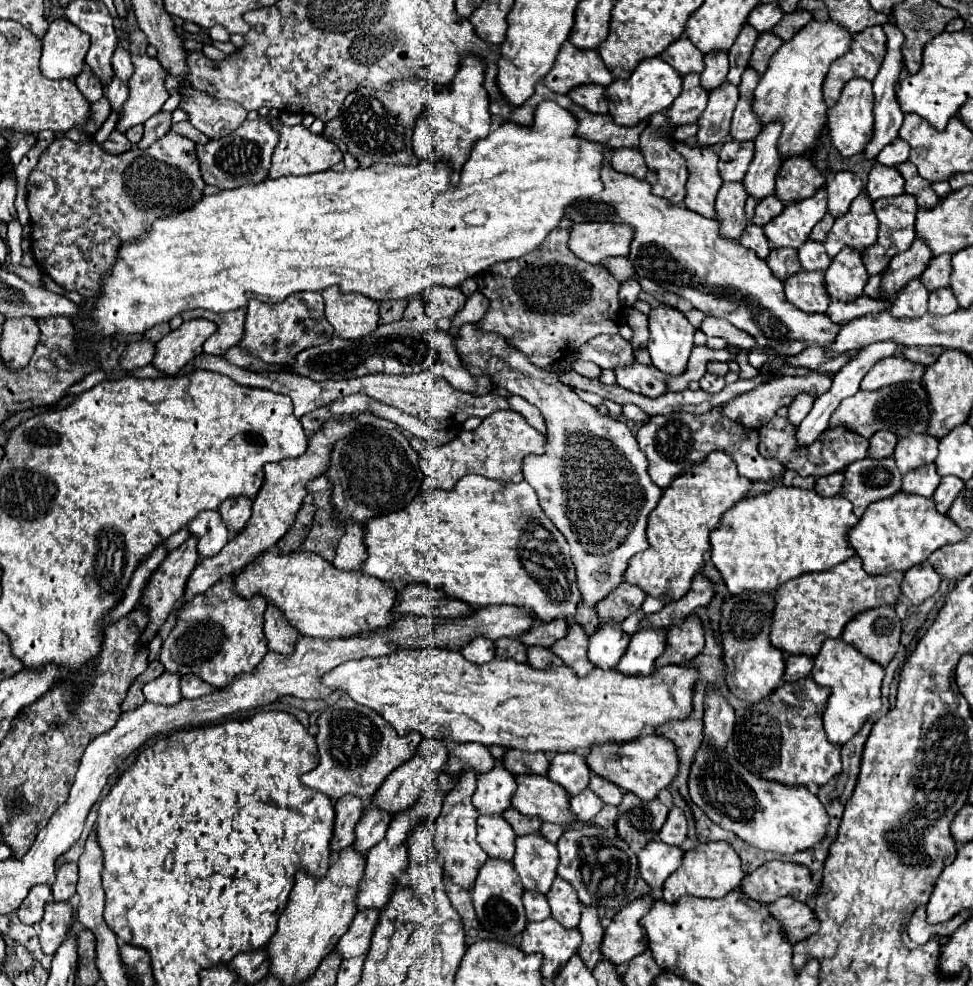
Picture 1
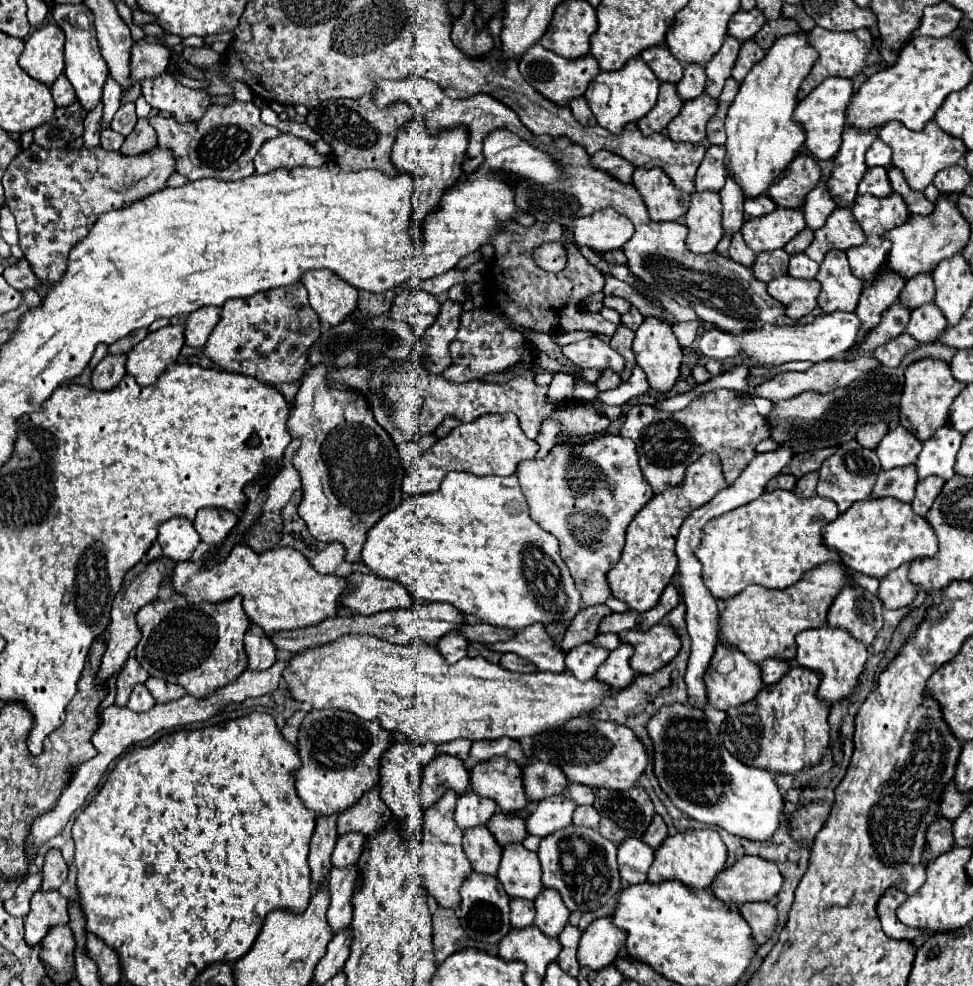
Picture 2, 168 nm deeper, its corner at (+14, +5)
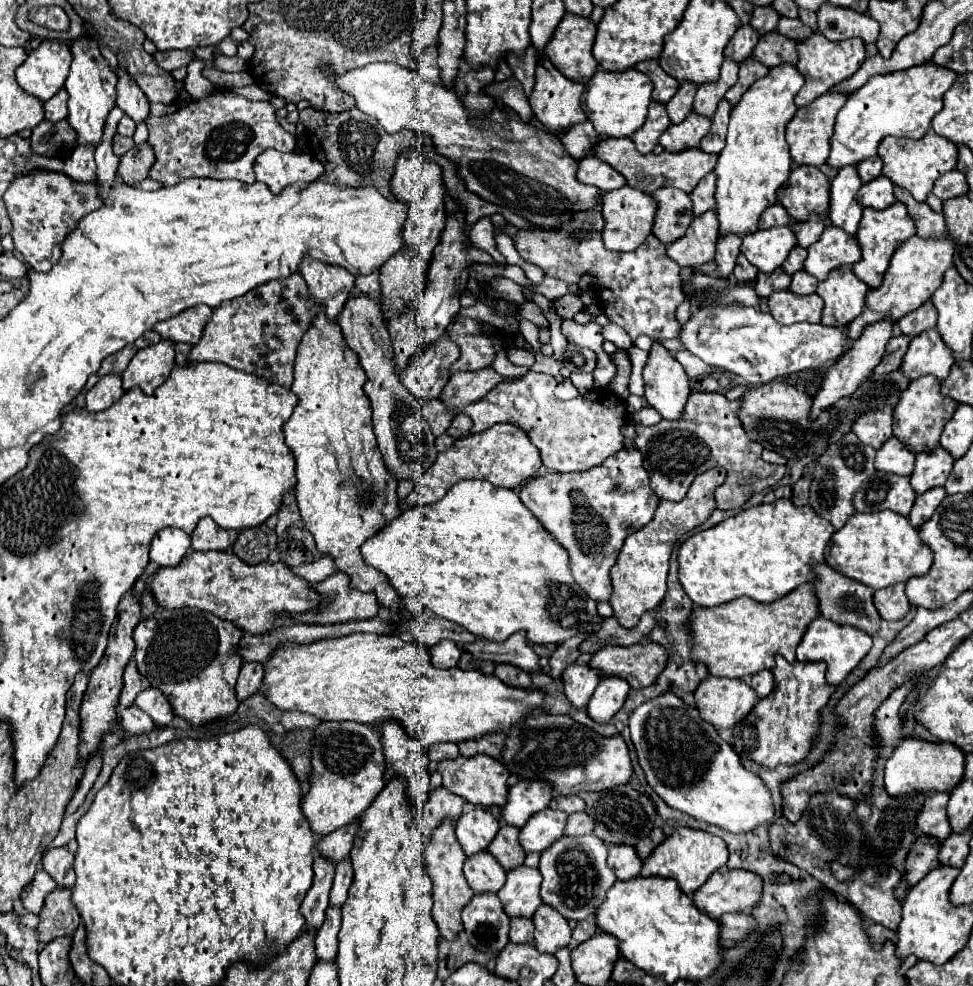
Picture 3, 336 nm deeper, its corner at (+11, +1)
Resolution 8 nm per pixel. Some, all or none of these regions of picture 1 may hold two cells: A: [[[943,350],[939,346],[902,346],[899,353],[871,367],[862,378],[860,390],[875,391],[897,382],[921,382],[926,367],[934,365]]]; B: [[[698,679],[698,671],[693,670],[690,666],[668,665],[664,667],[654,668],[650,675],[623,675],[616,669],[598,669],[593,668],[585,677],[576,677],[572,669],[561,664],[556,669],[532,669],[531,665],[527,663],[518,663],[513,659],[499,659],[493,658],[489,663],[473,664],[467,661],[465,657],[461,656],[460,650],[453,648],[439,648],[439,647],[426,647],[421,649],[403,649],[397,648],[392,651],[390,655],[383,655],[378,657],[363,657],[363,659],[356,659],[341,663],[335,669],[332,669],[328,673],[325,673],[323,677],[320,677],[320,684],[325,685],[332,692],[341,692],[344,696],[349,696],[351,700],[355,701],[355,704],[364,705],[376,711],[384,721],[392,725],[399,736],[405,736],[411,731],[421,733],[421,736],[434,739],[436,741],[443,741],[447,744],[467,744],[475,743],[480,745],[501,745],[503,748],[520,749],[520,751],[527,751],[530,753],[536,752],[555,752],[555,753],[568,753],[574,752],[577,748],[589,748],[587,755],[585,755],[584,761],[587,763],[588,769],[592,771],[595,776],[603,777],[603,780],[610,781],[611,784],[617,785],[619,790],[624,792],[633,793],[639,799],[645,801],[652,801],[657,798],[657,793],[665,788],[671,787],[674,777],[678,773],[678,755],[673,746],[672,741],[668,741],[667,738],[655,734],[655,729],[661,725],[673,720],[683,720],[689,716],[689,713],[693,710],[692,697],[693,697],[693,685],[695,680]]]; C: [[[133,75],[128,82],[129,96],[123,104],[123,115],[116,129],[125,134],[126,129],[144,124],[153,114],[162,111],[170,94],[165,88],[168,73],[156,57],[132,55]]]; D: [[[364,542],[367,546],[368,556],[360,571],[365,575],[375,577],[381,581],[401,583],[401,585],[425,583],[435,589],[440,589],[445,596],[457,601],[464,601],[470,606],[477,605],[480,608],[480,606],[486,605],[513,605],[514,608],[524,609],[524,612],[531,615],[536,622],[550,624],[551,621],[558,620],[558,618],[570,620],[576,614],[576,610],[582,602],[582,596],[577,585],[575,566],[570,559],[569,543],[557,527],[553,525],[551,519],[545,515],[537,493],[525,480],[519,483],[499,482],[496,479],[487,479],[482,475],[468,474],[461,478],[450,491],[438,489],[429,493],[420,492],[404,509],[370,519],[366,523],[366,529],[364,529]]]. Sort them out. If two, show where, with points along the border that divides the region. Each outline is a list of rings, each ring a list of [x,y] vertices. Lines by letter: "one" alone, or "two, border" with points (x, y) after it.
A: two, border (900, 351), (907, 359), (922, 364), (925, 367)
B: two, border (654, 734), (642, 734), (621, 742), (610, 740), (588, 747)
C: one
D: one

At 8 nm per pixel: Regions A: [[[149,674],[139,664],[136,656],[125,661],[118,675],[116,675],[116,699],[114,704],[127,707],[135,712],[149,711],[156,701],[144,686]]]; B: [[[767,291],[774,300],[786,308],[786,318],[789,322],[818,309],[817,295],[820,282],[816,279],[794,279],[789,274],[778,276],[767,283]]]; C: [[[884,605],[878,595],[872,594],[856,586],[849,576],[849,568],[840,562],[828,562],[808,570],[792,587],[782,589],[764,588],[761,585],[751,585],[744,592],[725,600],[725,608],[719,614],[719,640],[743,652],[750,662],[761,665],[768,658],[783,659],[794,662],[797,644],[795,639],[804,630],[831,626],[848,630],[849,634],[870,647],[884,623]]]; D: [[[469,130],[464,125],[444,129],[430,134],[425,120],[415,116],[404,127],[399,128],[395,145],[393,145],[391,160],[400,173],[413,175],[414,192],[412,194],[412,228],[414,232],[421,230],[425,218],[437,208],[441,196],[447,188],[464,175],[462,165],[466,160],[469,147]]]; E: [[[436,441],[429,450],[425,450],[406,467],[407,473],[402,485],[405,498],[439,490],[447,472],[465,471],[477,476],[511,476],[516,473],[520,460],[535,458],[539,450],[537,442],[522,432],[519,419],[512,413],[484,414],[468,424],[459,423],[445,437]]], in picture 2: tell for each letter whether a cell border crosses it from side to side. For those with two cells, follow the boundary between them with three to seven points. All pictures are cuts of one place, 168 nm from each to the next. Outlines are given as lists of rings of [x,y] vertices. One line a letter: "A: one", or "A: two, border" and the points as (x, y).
A: two, border (143, 683), (139, 682), (132, 689), (126, 704), (127, 706)
B: one
C: two, border (855, 586), (844, 587), (836, 595), (828, 608), (825, 618), (826, 624)
D: one
E: one

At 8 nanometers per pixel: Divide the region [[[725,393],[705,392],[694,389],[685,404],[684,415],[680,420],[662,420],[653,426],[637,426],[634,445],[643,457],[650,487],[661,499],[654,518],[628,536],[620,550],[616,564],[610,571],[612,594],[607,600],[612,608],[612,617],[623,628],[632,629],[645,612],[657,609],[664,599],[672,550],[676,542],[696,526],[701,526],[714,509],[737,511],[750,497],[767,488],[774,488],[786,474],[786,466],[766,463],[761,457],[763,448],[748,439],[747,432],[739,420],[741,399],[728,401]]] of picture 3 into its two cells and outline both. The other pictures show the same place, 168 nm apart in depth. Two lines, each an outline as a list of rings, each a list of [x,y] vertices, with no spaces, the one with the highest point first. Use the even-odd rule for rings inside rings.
[[[694,389],[685,404],[684,415],[680,420],[662,420],[653,426],[637,426],[634,445],[643,457],[643,466],[647,470],[650,487],[661,501],[680,501],[686,497],[690,485],[696,476],[712,467],[721,467],[727,472],[726,481],[715,490],[716,509],[737,511],[750,497],[767,488],[774,488],[786,474],[786,466],[766,463],[761,457],[763,448],[757,442],[748,439],[747,432],[739,420],[741,399],[728,401],[725,393],[705,392]]]
[[[712,467],[696,476],[684,499],[661,501],[649,524],[625,540],[610,571],[612,594],[607,600],[612,608],[612,617],[620,626],[634,628],[645,612],[655,610],[661,604],[667,589],[670,556],[676,542],[710,517],[716,509],[715,490],[724,484],[726,477],[727,472],[721,467]]]

